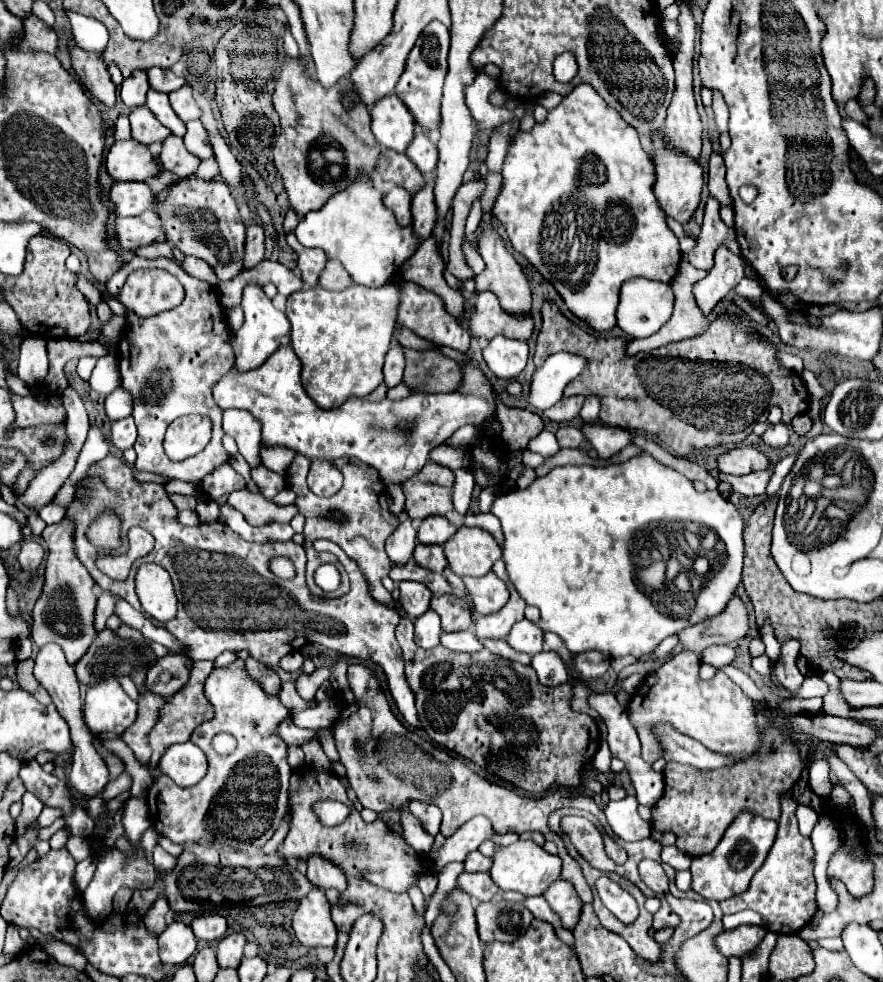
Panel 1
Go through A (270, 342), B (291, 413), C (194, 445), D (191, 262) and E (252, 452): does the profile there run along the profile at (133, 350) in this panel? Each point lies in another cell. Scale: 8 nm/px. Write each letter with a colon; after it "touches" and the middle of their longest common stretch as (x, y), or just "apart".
A: touches (233, 349)
B: touches (213, 385)
C: touches (195, 453)
D: touches (196, 277)
E: touches (221, 423)

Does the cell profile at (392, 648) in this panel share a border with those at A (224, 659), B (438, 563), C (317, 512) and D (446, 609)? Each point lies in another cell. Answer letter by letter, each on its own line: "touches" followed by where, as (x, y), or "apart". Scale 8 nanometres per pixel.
A: touches (234, 651)
B: apart
C: touches (361, 572)
D: apart

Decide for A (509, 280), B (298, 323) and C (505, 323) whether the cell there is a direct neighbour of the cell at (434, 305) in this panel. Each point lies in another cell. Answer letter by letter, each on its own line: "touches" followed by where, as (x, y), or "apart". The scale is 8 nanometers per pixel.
A: apart
B: touches (399, 300)
C: touches (468, 330)

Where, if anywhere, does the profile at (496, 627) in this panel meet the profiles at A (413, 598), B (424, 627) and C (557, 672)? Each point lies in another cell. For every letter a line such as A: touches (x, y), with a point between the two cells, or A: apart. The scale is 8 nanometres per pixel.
A: apart
B: apart
C: apart

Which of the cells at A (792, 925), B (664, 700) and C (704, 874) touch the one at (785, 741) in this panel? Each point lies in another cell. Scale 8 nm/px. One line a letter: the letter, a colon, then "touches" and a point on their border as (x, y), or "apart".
A: touches (780, 804)
B: touches (761, 741)
C: touches (730, 824)

